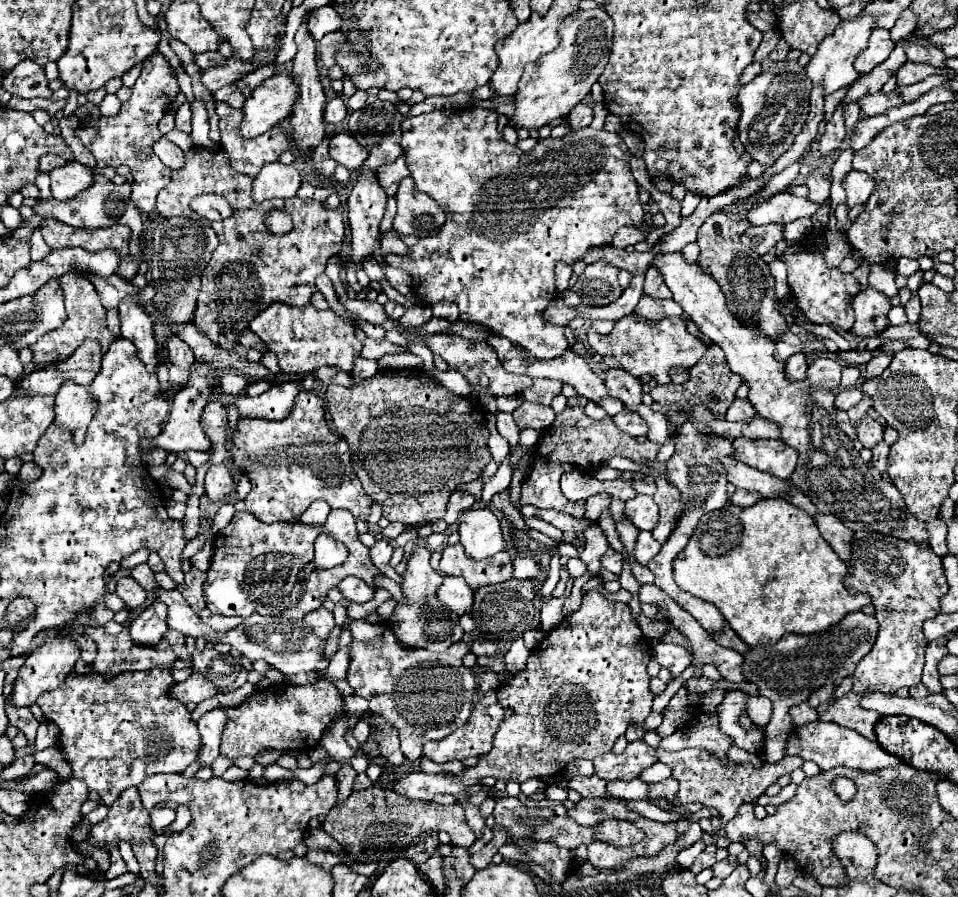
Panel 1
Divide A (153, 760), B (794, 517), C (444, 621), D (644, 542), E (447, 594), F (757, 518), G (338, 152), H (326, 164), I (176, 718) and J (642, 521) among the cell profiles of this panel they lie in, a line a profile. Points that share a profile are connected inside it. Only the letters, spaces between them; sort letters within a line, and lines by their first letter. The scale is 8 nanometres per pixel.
A I
B F
C
D
E
G
H
J

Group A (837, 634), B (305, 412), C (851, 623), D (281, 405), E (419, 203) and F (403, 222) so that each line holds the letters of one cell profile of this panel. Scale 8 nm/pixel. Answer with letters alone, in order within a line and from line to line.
A C
B
D
E F

